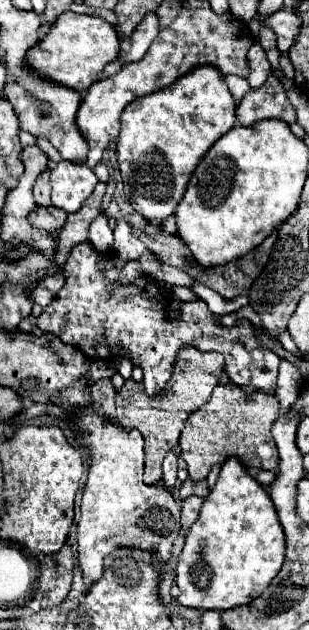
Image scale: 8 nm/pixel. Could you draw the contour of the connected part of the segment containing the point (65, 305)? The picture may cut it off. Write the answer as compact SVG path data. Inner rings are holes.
M79 243L71 249L71 255L63 267L63 275L65 275L65 285L61 289L61 293L57 293L53 297L53 303L45 307L43 315L37 319L37 327L43 333L53 333L57 335L63 343L77 347L83 355L91 357L93 355L97 359L109 359L111 357L127 357L131 359L131 363L135 367L143 369L143 383L145 383L145 393L149 397L155 397L163 391L165 383L169 381L171 373L173 373L173 365L177 359L179 349L183 349L183 345L193 345L199 351L217 351L225 357L225 373L229 375L231 383L239 385L241 389L249 391L249 389L259 389L263 393L275 393L277 389L277 371L279 371L279 355L273 353L269 347L265 347L251 323L247 319L237 319L233 327L223 327L221 325L221 315L213 315L205 301L195 299L189 303L179 303L179 317L177 319L169 319L167 311L169 311L169 303L171 299L165 297L159 291L159 285L151 279L151 277L137 277L133 283L123 285L121 283L121 269L123 269L125 261L119 259L115 255L115 251L109 253L99 253L91 243ZM255 349L267 351L267 353L257 353L255 357Z

